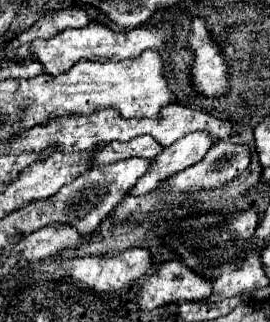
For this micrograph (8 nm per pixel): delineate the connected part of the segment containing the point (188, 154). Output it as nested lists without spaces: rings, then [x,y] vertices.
[[[193,132],[175,144],[163,148],[163,152],[151,162],[151,168],[137,180],[137,184],[129,190],[133,196],[141,196],[153,192],[165,178],[197,164],[207,150],[211,148],[213,138],[207,132]]]

